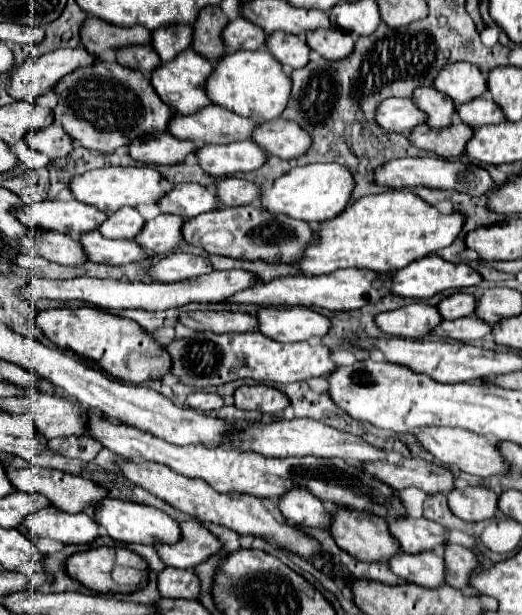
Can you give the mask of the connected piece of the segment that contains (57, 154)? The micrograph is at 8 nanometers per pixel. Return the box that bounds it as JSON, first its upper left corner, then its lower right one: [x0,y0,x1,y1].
[26,122,72,160]

